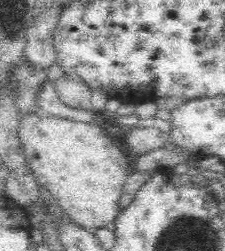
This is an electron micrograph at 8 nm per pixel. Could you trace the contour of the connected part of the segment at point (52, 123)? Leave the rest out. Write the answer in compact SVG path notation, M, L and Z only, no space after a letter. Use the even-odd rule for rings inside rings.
M32 113L31 115L24 115L19 120L18 140L20 143L21 151L27 158L28 167L37 179L37 183L44 190L48 197L54 198L58 202L58 206L63 208L63 211L69 216L74 222L78 223L82 228L88 230L96 230L99 228L115 230L115 222L118 215L122 212L123 208L119 206L119 198L123 195L123 186L128 178L128 175L134 172L133 161L128 157L128 154L124 154L106 134L100 126L94 126L94 124L84 124L82 122L73 122L72 120L64 120L60 117L50 117L44 113Z

